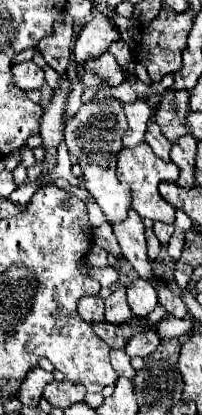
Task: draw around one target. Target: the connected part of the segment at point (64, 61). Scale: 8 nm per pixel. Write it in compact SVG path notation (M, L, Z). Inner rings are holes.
M67 19L55 21L53 33L39 41L37 49L43 53L49 67L57 73L67 71L71 59L71 41L73 41L73 23Z

